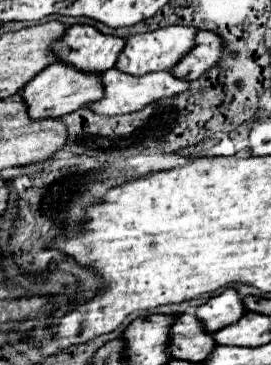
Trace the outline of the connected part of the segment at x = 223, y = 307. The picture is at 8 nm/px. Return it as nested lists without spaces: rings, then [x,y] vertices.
[[[227,288],[221,294],[209,298],[205,304],[197,306],[197,312],[195,312],[197,320],[205,324],[205,330],[211,330],[211,332],[217,332],[237,322],[241,314],[245,314],[245,308],[241,304],[241,296],[233,288]]]

